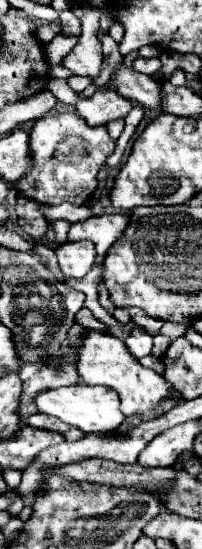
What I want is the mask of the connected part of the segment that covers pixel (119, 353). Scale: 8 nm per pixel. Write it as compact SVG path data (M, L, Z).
M89 331L83 337L83 347L79 347L77 353L79 353L77 369L81 379L85 379L87 385L105 385L115 389L121 397L121 411L129 417L141 415L143 421L151 421L155 417L165 415L181 399L181 395L173 391L173 387L165 381L163 375L157 375L153 369L147 369L137 359L133 359L125 343L113 335Z

